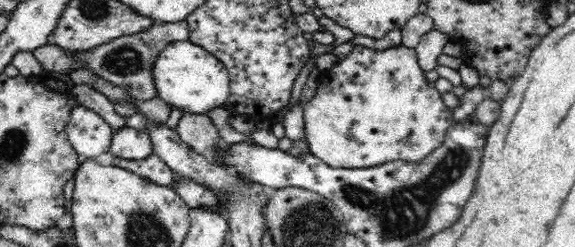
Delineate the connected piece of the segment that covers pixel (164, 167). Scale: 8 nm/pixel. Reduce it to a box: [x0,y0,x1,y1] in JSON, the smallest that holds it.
[113,153,175,187]

